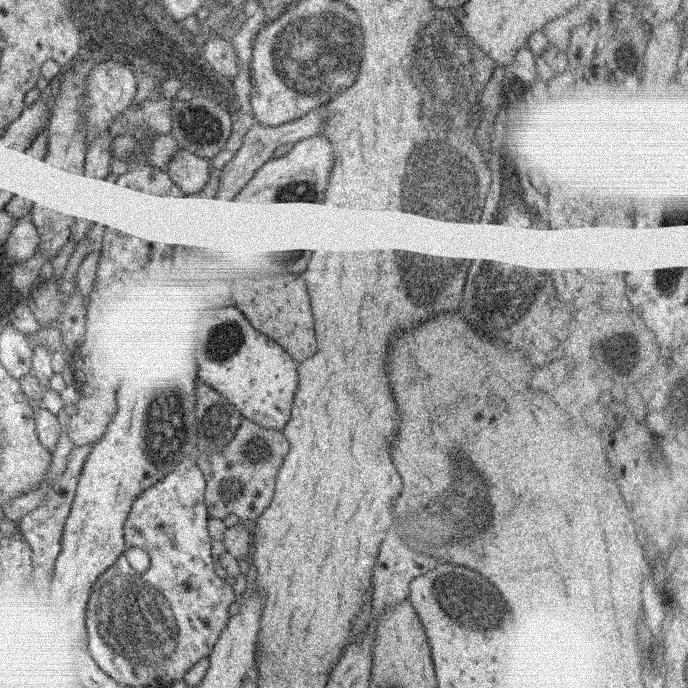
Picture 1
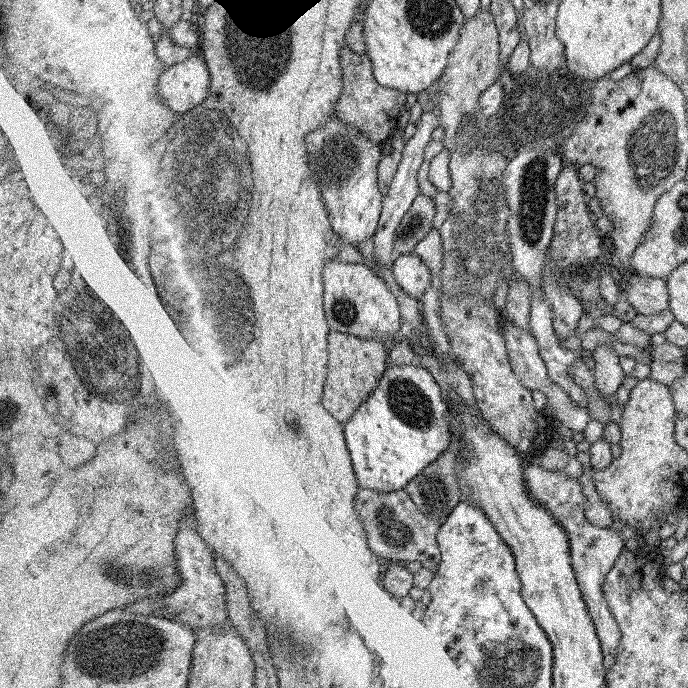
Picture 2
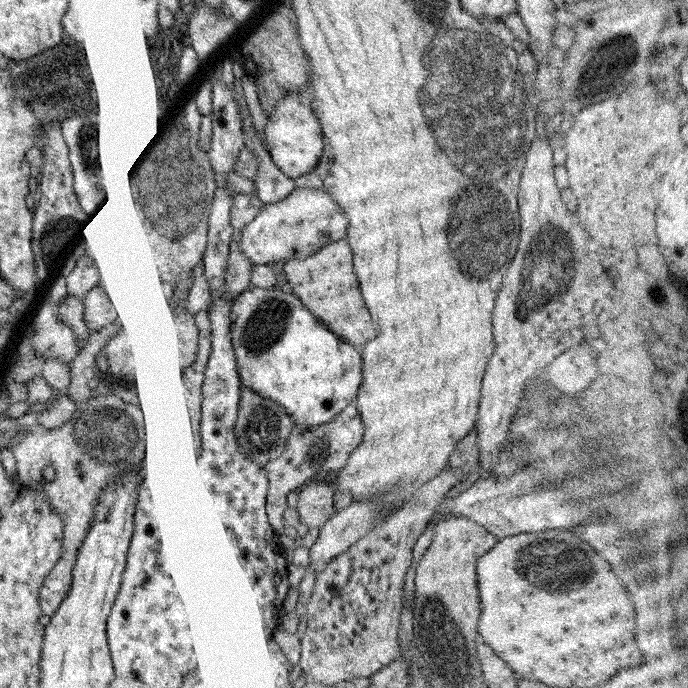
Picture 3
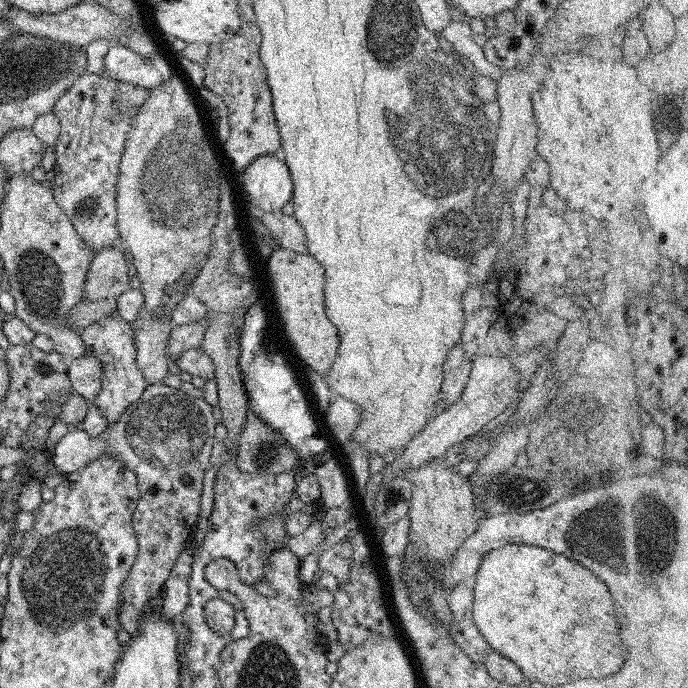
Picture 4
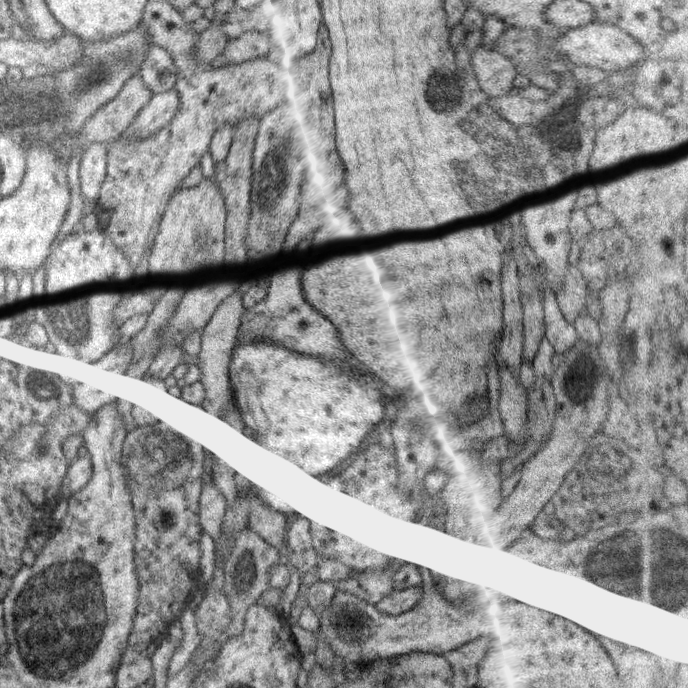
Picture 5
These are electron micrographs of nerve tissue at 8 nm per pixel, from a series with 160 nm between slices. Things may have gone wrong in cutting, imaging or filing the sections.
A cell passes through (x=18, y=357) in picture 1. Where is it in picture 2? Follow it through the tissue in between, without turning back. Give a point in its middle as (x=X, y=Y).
(x=609, y=374)

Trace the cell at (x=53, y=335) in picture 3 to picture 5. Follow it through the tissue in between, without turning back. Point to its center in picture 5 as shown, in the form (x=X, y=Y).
(x=66, y=623)

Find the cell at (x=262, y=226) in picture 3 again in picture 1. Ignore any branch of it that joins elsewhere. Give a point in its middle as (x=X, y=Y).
(x=289, y=190)

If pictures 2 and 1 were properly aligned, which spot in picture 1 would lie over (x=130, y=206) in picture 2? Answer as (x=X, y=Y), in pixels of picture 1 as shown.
(x=505, y=126)

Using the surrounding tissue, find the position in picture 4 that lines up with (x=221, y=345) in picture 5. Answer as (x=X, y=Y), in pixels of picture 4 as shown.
(x=236, y=334)

